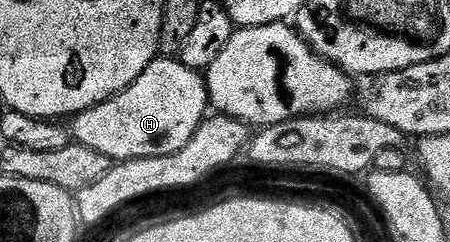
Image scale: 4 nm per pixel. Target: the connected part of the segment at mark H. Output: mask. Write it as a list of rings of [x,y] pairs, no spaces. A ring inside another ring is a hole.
[[[157,56],[142,75],[130,87],[126,87],[118,95],[98,103],[93,109],[76,114],[70,121],[70,132],[73,142],[85,145],[102,155],[106,155],[114,163],[133,161],[139,157],[161,157],[178,152],[198,131],[198,127],[206,120],[209,112],[208,83],[205,74],[199,69],[186,67],[178,59]]]

